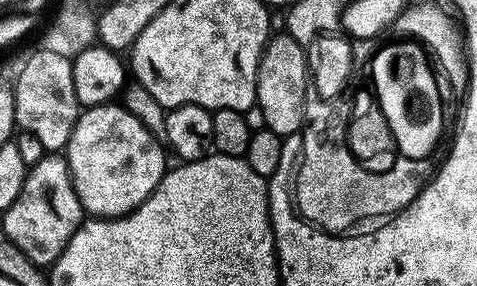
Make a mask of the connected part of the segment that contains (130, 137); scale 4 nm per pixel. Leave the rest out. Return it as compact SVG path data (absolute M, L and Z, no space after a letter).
M116 102L84 108L68 139L66 159L85 213L96 218L127 216L153 192L165 174L165 149L134 114Z

